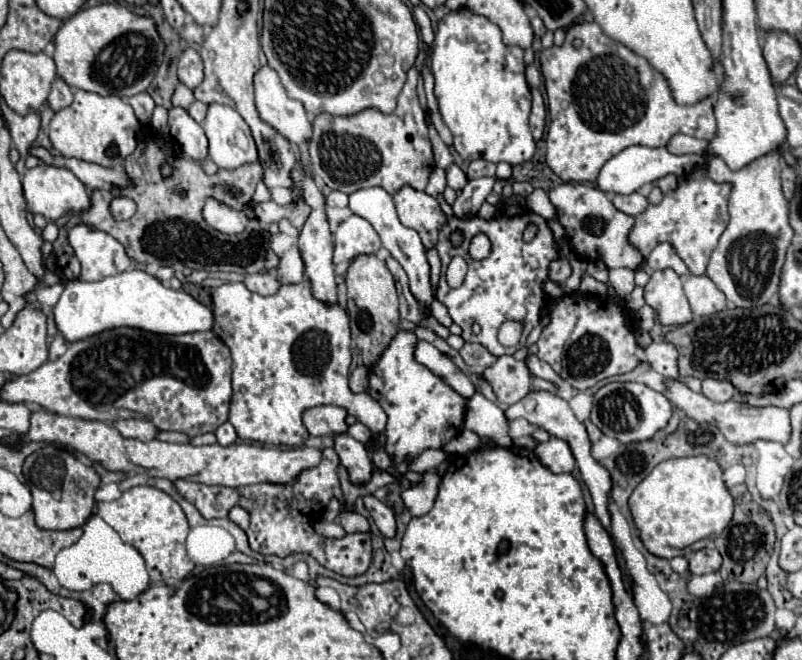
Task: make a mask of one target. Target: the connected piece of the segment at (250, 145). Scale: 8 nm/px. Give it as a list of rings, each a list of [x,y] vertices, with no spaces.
[[[209,104],[203,130],[209,140],[209,156],[219,168],[233,170],[249,162],[259,162],[249,126],[231,106]]]

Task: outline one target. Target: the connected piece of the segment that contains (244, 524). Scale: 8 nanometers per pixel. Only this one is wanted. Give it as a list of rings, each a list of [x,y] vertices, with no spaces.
[[[233,506],[233,510],[229,510],[229,518],[237,522],[237,526],[241,526],[243,530],[249,528],[249,512],[243,510],[241,506]]]

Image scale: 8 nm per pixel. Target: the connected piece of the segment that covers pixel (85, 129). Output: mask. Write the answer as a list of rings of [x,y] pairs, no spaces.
[[[75,90],[73,96],[73,104],[59,110],[49,124],[49,140],[53,148],[69,158],[79,158],[105,168],[121,168],[121,162],[137,144],[137,132],[141,128],[133,108],[121,98],[99,96],[85,90]]]

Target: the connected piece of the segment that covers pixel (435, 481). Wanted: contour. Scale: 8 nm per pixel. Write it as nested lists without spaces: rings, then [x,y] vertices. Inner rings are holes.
[[[427,470],[427,472],[423,472],[421,482],[401,490],[401,498],[413,516],[421,516],[421,514],[427,514],[431,510],[435,496],[437,496],[439,482],[441,482],[439,472]]]

